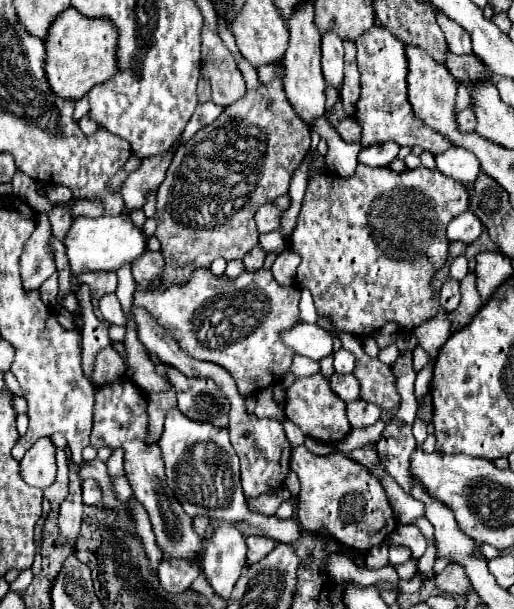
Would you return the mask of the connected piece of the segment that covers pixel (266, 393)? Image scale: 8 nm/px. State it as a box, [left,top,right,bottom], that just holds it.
[254,386,284,420]

